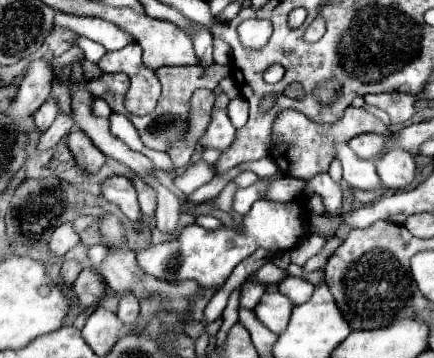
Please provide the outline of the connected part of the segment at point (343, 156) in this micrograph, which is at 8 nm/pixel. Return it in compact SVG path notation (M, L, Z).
M345 142L335 144L335 158L341 162L343 180L349 186L361 188L361 190L373 190L381 186L381 180L377 178L377 172L375 172L375 162L357 158L357 154L353 154L353 150Z

